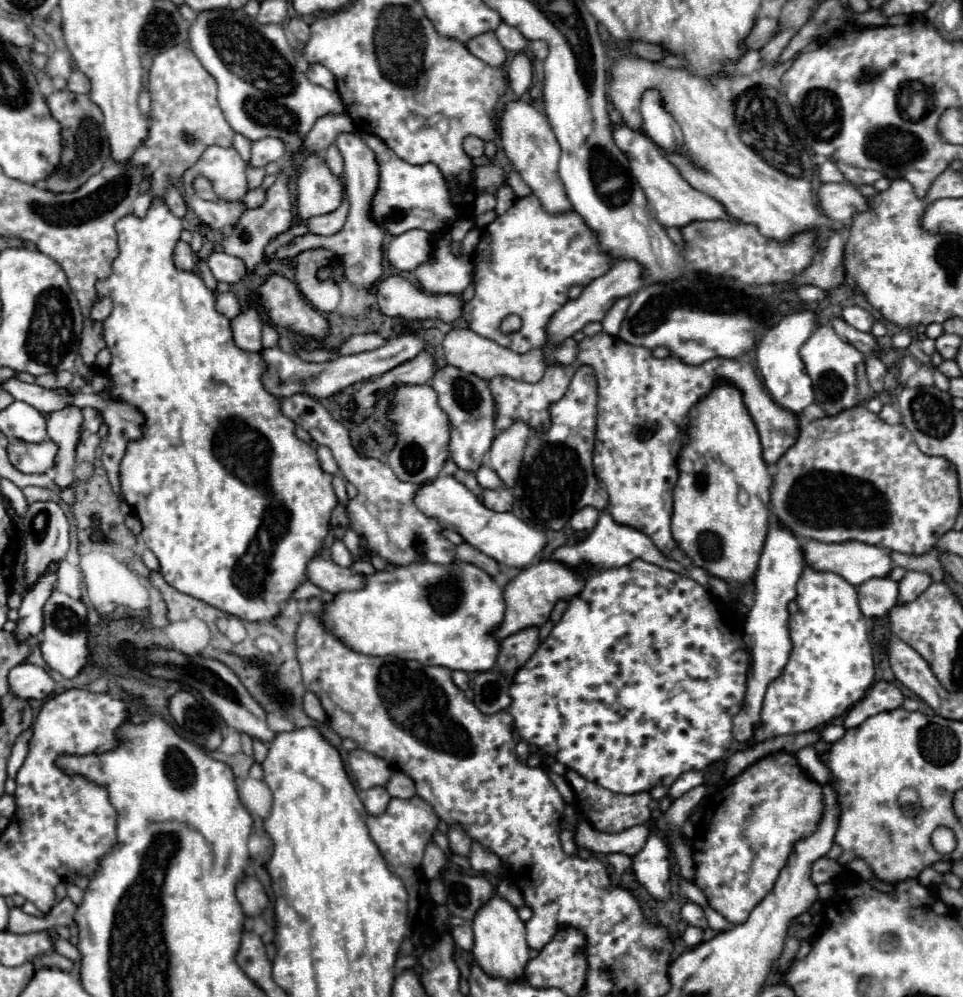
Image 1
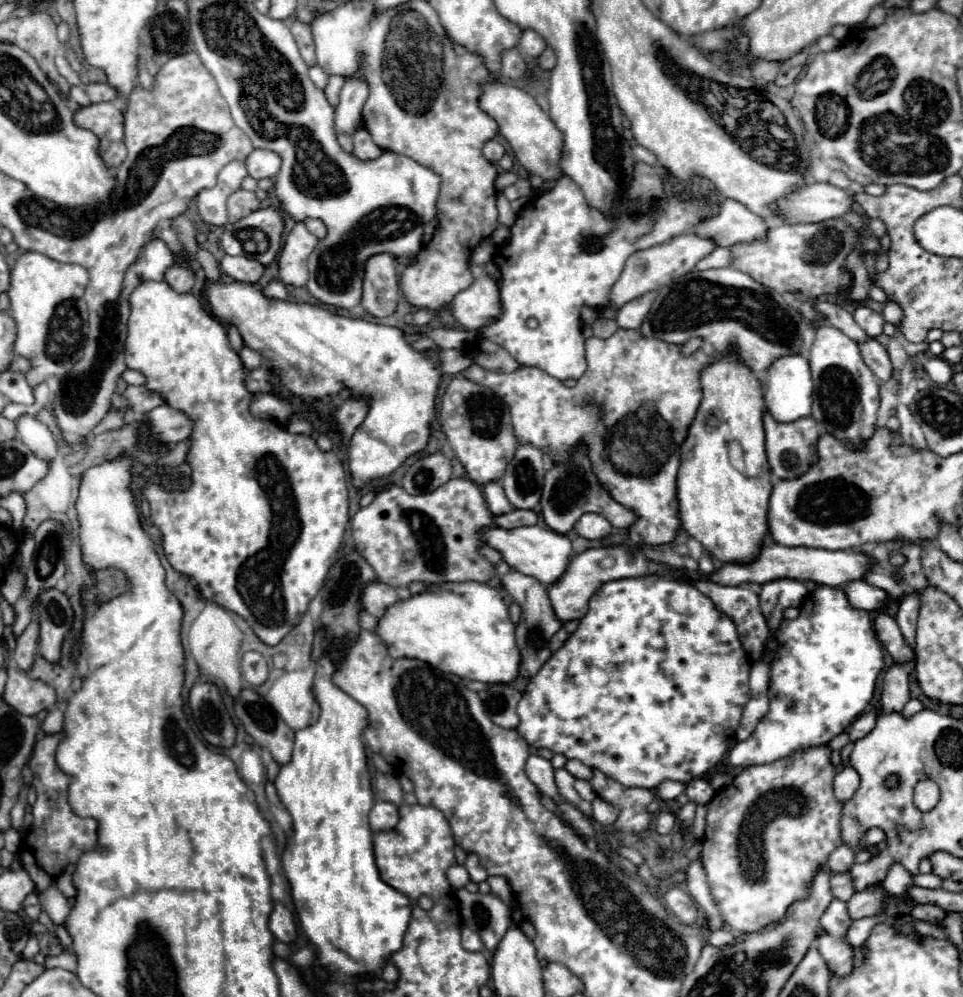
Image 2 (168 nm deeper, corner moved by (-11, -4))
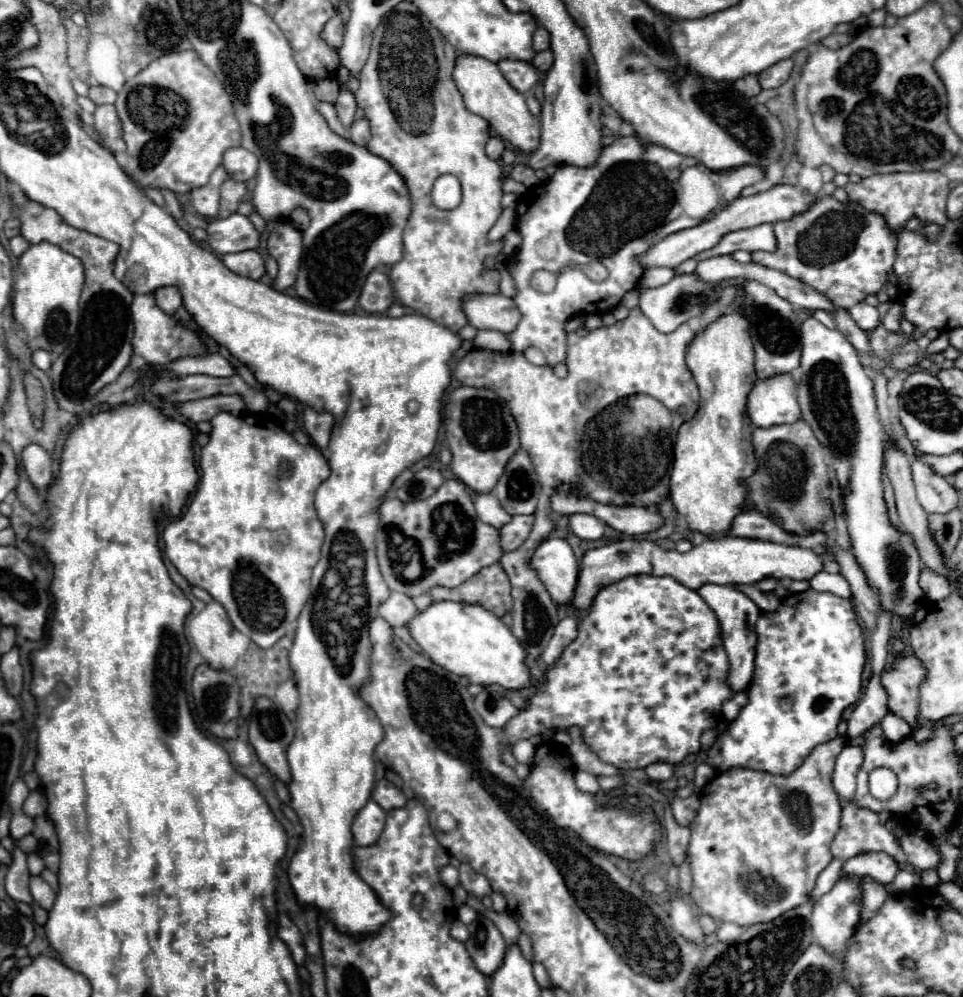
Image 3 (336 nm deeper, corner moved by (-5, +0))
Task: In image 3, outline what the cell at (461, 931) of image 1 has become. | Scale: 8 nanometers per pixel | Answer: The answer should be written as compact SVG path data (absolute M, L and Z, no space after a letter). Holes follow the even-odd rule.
M455 920L455 922L451 924L451 936L453 936L455 940L459 940L459 942L465 942L467 936L469 936L469 928L467 928L461 920Z

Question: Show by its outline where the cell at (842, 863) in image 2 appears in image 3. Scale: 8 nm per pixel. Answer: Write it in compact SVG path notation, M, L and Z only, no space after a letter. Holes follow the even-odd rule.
M853 800L843 802L841 826L837 836L831 842L831 852L835 858L849 860L861 852L887 852L899 864L907 862L903 850L895 842L895 834L891 834L881 822L879 814L869 808L857 806Z

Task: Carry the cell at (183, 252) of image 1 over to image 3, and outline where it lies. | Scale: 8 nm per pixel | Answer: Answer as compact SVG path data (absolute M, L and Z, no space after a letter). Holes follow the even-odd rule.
M159 288L155 292L155 302L165 314L173 316L181 306L181 294L177 288Z

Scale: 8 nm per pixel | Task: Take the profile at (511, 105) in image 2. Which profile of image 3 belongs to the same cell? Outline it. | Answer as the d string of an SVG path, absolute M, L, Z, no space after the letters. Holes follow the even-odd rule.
M459 52L455 56L453 80L463 96L467 110L483 116L491 124L491 130L513 148L517 148L521 152L529 152L529 154L535 152L535 148L539 146L539 132L541 132L539 118L531 116L531 112L527 110L527 104L525 104L525 96L515 92L507 84L507 80L503 78L503 74L499 72L495 62L491 62L483 56Z

